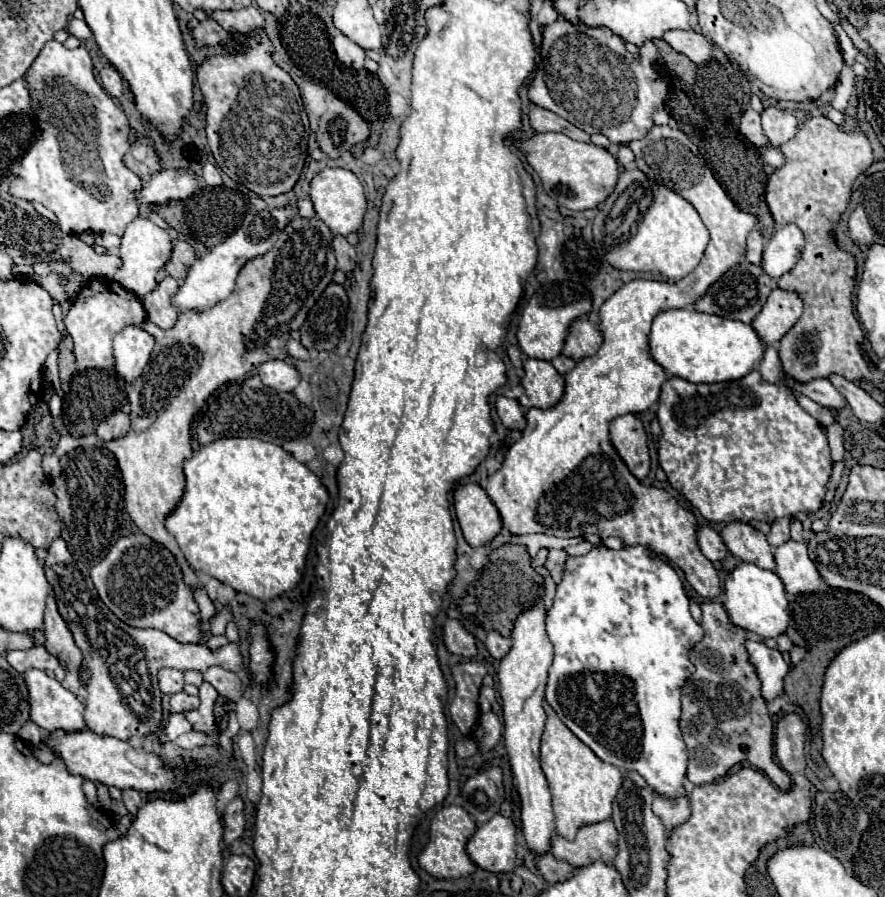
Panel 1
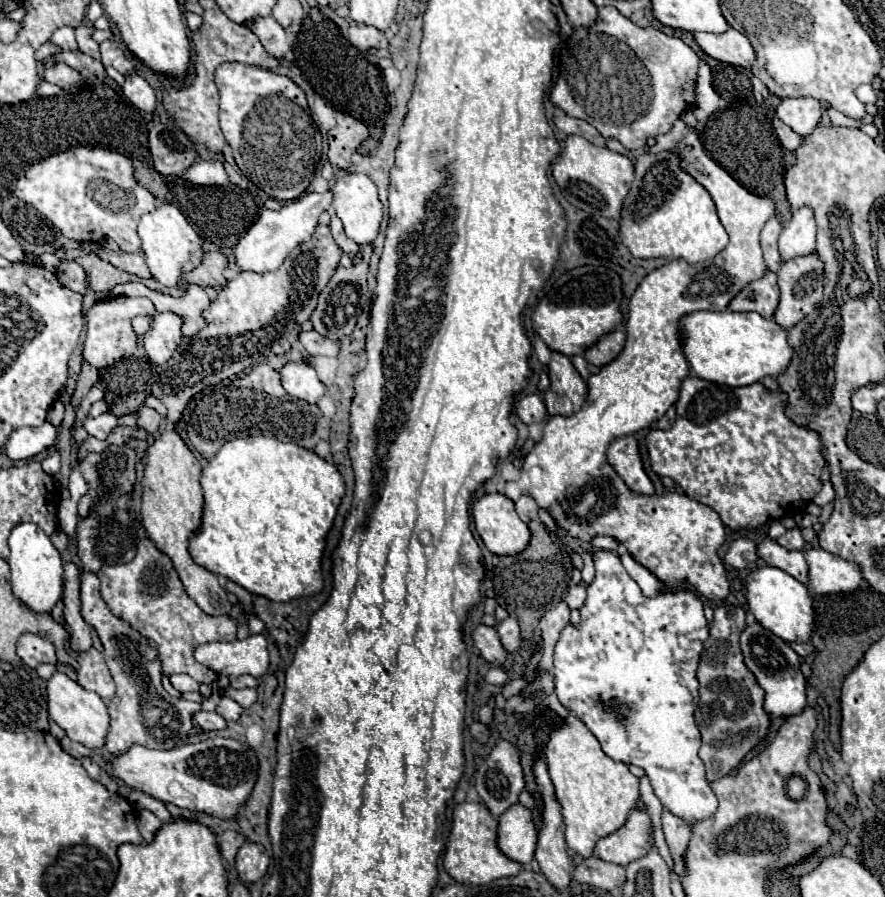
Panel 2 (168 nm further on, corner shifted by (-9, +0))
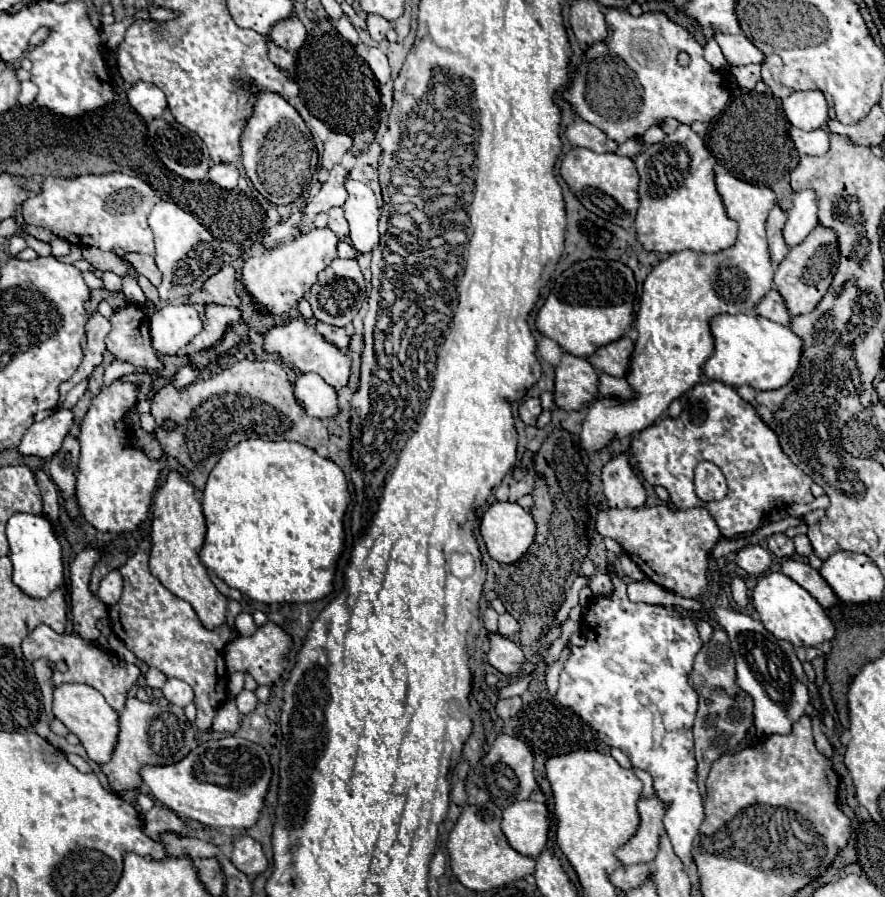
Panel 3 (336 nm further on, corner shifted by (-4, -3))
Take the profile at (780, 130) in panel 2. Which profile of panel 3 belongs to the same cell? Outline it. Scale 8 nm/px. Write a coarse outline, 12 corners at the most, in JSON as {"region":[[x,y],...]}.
{"region":[[791,128],[799,154],[821,156],[829,148],[823,130]]}

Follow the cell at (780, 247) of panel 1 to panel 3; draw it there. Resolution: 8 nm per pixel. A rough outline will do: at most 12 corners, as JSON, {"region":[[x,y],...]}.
{"region":[[815,192],[793,196],[783,238],[801,244],[817,226]]}

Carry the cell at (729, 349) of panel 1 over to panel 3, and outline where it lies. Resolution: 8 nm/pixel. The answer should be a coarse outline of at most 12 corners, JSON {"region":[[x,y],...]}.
{"region":[[755,314],[711,318],[709,380],[785,386],[801,338]]}

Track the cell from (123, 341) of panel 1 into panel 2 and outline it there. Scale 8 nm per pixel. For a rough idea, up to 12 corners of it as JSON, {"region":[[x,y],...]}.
{"region":[[158,313],[144,333],[146,357],[162,365],[182,341],[182,317]]}

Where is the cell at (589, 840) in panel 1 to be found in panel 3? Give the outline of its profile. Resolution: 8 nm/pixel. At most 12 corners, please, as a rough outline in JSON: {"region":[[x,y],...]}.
{"region":[[639,798],[639,828],[615,850],[621,864],[649,864],[659,850],[665,806]]}

